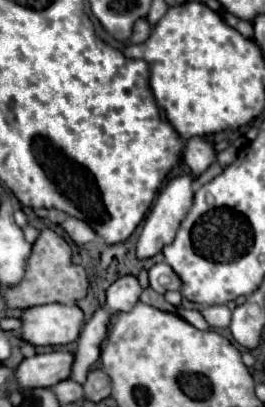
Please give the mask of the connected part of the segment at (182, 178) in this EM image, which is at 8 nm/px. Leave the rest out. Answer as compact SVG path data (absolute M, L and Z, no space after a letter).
M179 174L171 178L159 192L143 232L137 242L137 256L149 258L161 252L165 244L171 244L181 220L189 214L193 204L193 176Z

